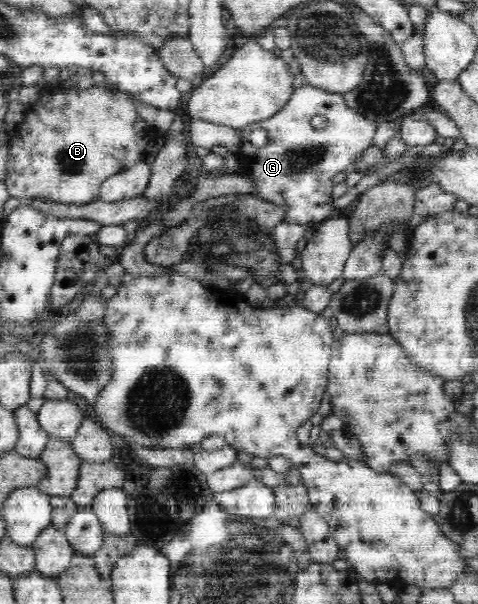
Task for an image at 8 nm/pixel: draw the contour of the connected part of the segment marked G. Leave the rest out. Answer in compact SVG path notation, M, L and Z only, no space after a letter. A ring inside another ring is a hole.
M307 84L297 88L274 117L239 130L241 154L237 157L241 166L238 173L253 182L258 199L286 209L285 222L312 227L330 218L333 207L327 202L330 202L334 176L350 167L354 158L373 144L377 120L358 114L345 104L343 94ZM317 114L327 118L326 127L316 129L310 123ZM256 128L267 130L267 141L260 148L249 139Z

